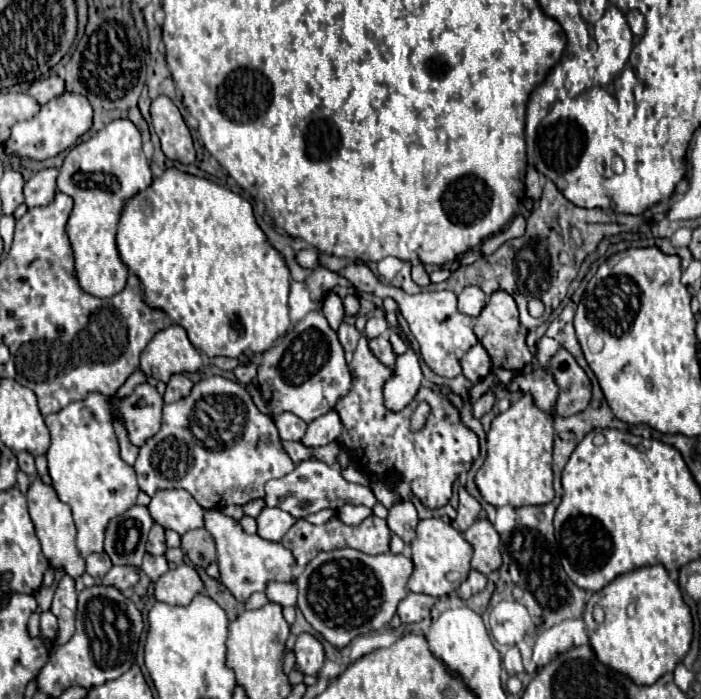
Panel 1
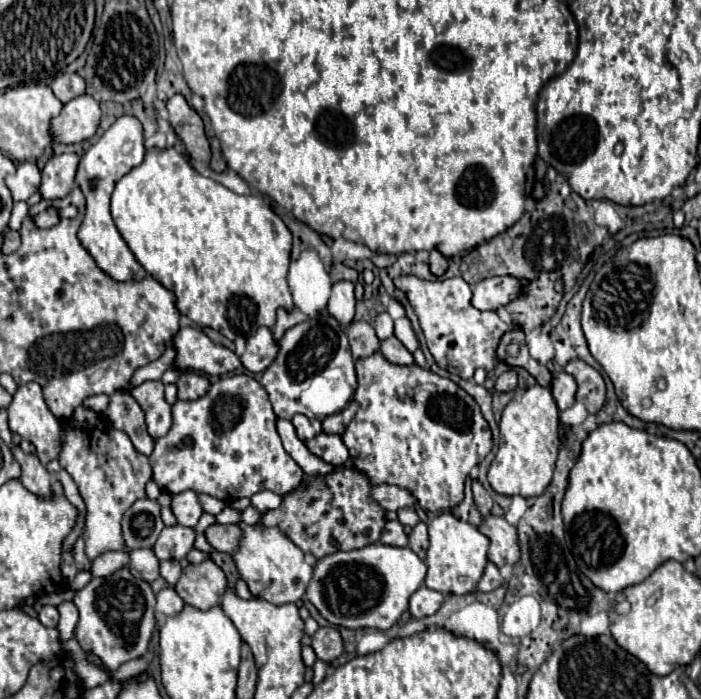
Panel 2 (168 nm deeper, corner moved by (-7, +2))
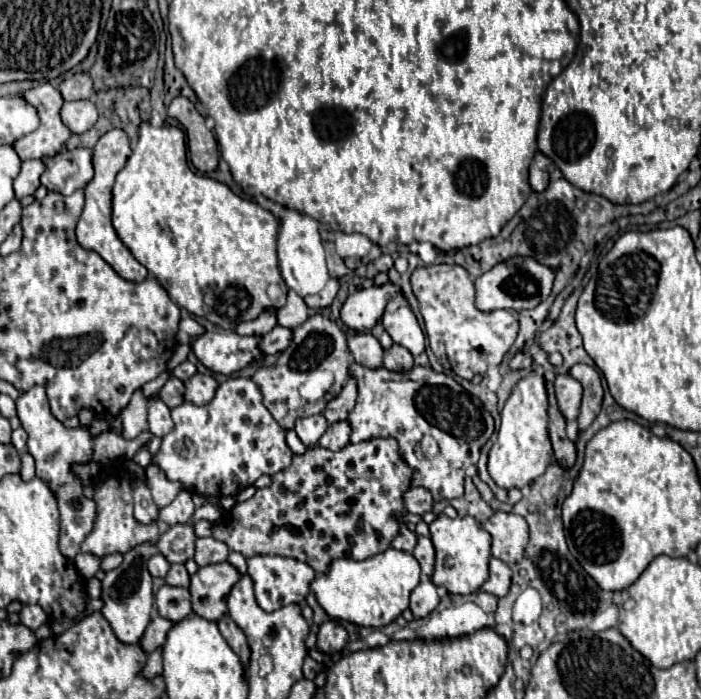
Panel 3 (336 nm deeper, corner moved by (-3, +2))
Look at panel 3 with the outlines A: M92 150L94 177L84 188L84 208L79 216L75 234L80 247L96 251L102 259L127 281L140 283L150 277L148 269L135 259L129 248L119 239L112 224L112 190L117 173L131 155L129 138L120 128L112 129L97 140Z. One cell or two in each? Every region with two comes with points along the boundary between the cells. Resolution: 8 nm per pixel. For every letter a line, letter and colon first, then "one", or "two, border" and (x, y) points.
A: one

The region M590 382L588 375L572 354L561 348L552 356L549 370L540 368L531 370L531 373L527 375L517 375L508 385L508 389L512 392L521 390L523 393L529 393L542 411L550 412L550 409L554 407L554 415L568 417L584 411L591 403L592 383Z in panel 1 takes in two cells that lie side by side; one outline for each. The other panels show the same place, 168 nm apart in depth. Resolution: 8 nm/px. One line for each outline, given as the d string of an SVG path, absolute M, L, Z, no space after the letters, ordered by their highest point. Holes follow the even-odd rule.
M564 348L558 350L552 356L548 372L559 387L554 415L568 417L587 409L591 403L592 383L570 352Z
M544 368L531 370L527 375L517 375L508 385L508 389L512 392L521 390L523 393L529 393L538 408L545 412L555 408L559 395L555 377Z

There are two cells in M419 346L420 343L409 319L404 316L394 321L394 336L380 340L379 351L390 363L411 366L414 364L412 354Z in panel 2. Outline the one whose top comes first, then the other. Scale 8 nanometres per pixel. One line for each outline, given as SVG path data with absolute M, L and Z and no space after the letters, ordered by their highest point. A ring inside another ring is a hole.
M406 316L394 321L394 337L397 337L411 354L420 346L417 335L414 333L412 325Z
M392 336L385 340L380 340L379 351L388 362L395 365L411 366L414 364L413 355L397 337Z

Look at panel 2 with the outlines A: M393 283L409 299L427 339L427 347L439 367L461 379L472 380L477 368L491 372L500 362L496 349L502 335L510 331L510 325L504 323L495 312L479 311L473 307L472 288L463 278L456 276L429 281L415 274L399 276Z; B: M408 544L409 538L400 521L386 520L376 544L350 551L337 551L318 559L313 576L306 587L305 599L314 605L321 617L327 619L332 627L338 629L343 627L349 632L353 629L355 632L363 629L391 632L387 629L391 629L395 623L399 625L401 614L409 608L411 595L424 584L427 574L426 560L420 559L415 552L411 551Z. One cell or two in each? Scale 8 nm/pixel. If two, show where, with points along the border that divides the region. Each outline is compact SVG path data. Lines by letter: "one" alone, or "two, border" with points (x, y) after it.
A: one
B: two, border (377, 543), (392, 546), (407, 546)

